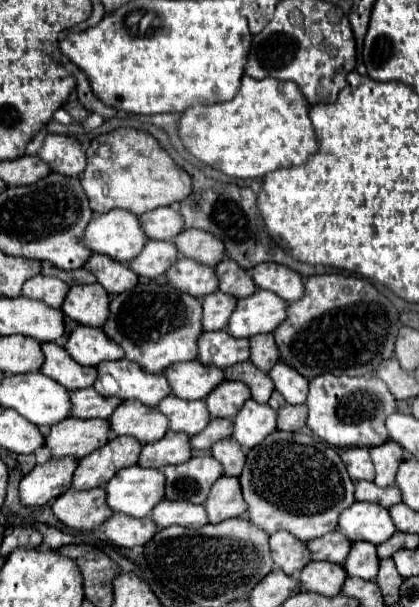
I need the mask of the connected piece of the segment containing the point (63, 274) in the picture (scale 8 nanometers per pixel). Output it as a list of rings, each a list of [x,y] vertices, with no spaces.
[[[43,263],[43,275],[53,275],[59,277],[61,281],[67,281],[69,285],[81,285],[81,283],[95,283],[95,275],[87,269],[75,269],[75,271],[63,271],[53,267],[53,263]]]

